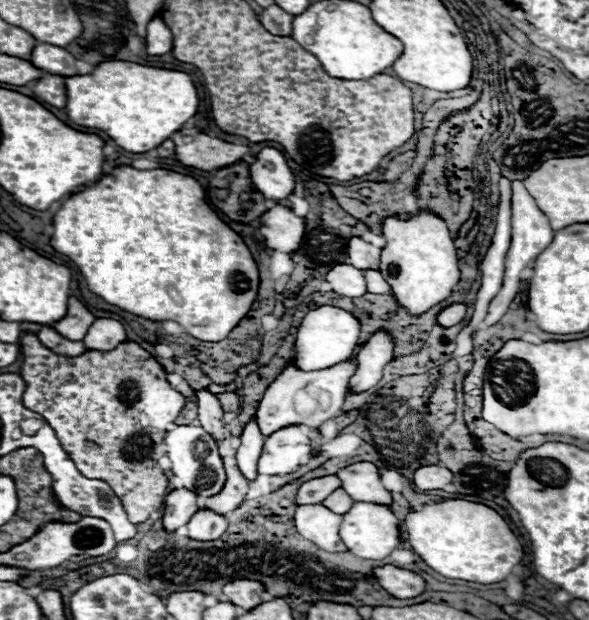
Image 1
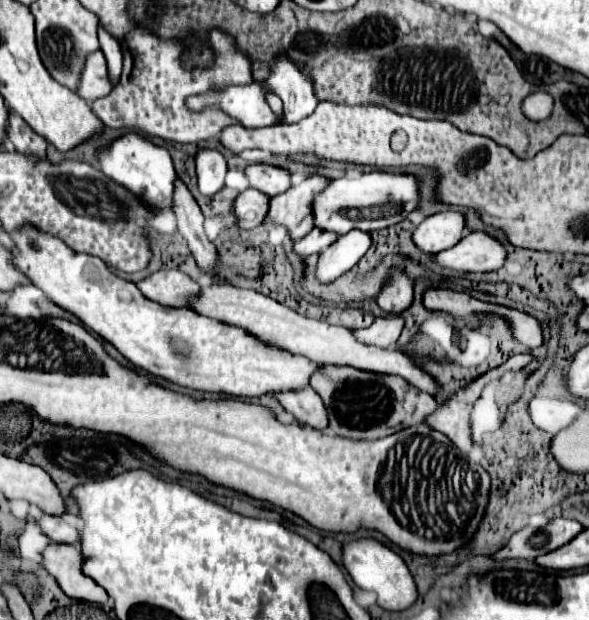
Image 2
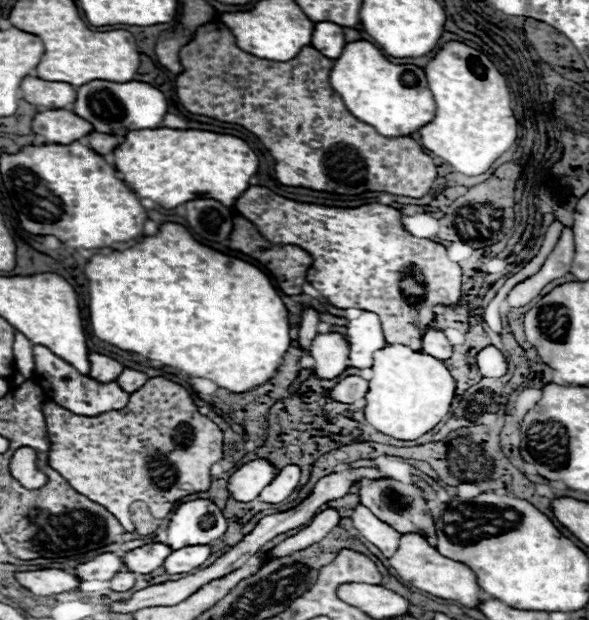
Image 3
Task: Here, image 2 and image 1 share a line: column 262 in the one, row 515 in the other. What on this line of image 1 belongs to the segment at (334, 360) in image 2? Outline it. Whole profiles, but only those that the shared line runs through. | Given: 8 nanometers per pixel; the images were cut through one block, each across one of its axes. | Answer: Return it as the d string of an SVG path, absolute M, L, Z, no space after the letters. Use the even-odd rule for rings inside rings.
M298 506L294 514L296 530L326 552L346 552L338 532L342 516L332 514L326 506Z

